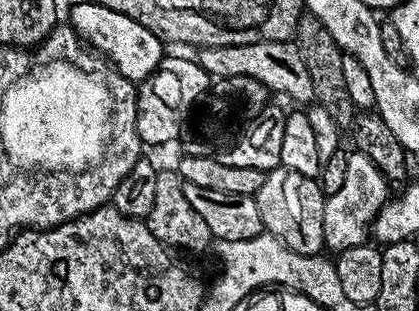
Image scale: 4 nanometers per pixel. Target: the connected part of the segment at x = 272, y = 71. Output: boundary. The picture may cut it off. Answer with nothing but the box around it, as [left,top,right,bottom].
[196,41,314,101]

